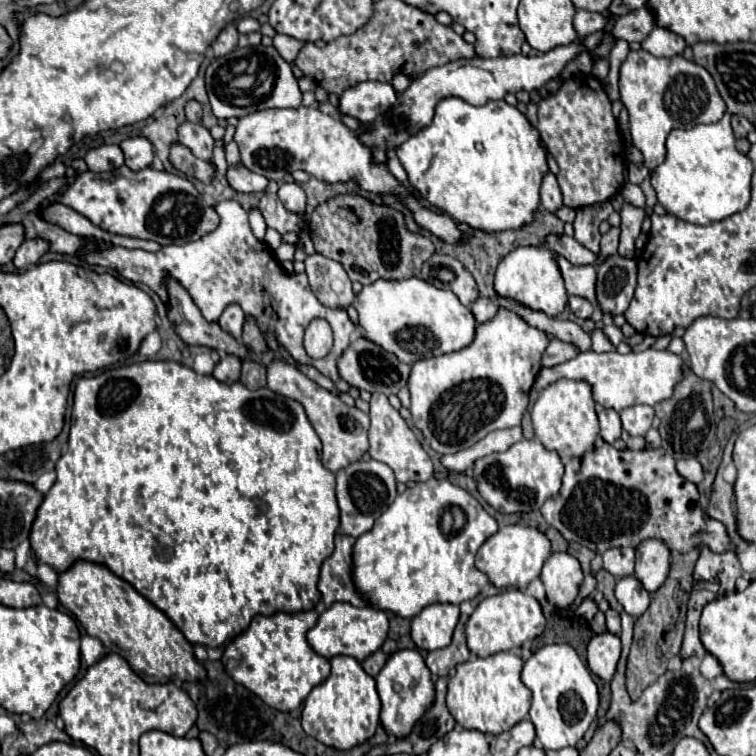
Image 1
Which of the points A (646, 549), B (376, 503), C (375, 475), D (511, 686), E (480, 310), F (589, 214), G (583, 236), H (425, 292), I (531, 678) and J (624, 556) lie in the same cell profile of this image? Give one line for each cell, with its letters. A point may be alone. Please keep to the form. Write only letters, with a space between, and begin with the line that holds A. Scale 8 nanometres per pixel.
A
B C
D
E
F G
H
I
J

